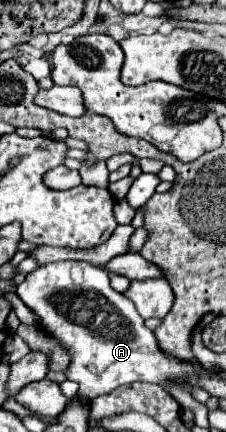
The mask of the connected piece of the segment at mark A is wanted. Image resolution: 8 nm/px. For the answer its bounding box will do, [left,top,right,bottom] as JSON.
[17,262,195,400]

